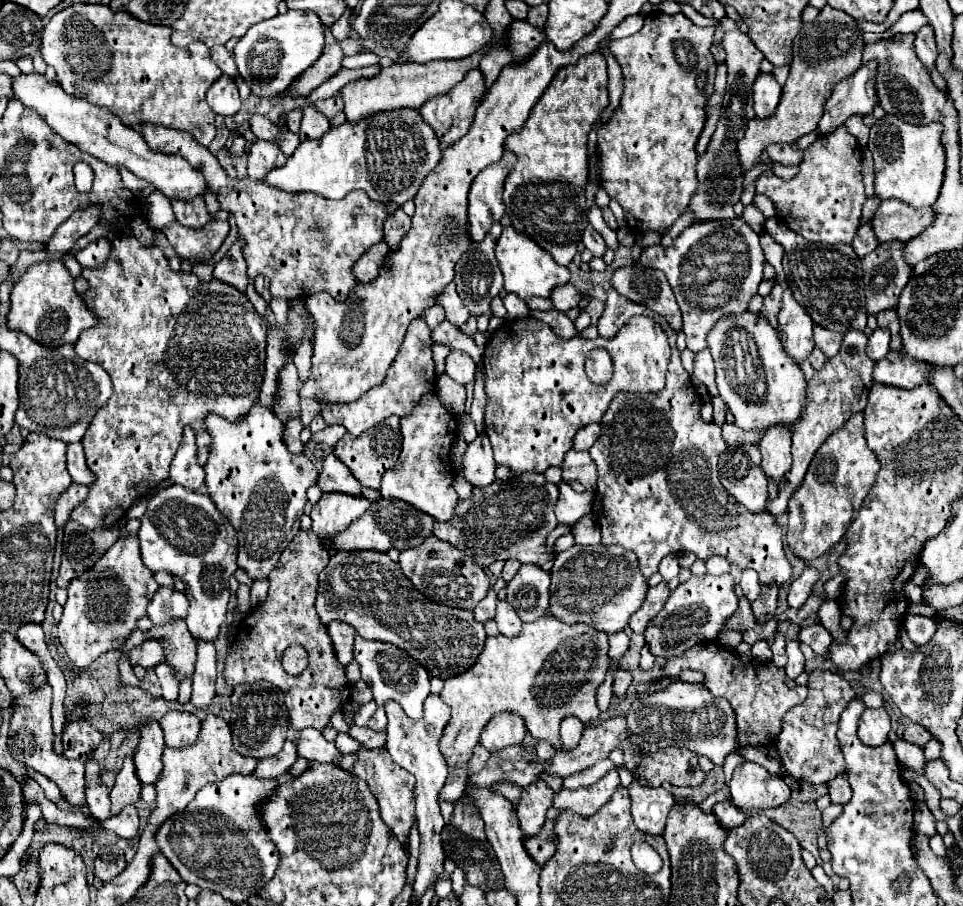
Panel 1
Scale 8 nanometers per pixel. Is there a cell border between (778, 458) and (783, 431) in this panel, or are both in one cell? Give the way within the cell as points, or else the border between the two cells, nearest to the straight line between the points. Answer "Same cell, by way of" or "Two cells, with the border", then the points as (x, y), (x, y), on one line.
Same cell, by way of (779, 445)

